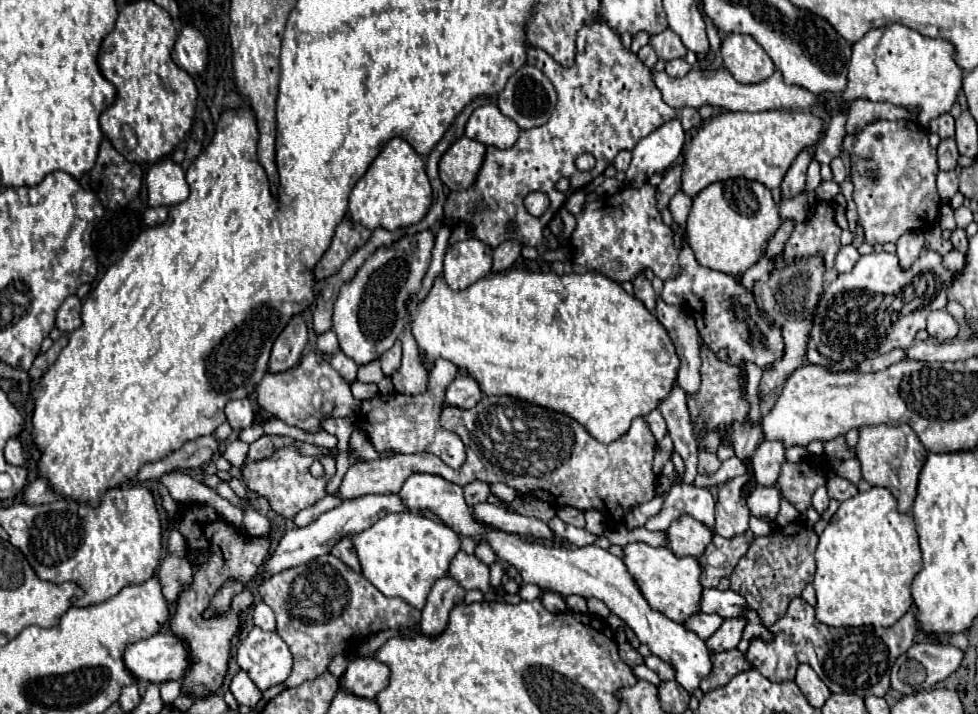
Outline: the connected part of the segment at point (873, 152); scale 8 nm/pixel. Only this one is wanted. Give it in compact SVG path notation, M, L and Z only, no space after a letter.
M877 121L867 125L859 135L845 135L843 149L849 151L853 161L853 201L857 205L859 225L865 231L865 241L869 245L897 241L905 231L925 231L935 225L939 215L939 195L935 187L935 177L939 173L937 167L937 151L929 145L927 133L915 121Z

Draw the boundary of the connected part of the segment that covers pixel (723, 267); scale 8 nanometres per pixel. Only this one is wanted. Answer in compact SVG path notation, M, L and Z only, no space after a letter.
M729 179L711 183L693 199L693 207L687 217L687 243L703 267L741 277L763 257L765 247L779 225L779 209L765 185L747 179Z

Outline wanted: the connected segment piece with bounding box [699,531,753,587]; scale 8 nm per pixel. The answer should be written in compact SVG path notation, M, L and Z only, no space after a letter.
M751 531L731 539L715 535L705 553L699 557L699 563L703 567L703 579L701 579L703 587L717 587L723 577L729 577L737 561L747 553L751 541L753 541Z

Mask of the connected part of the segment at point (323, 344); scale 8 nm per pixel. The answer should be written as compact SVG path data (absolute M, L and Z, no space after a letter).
M333 329L325 331L323 335L319 335L319 339L317 339L317 349L319 349L321 353L335 353L335 351L339 349L337 335L335 335Z

